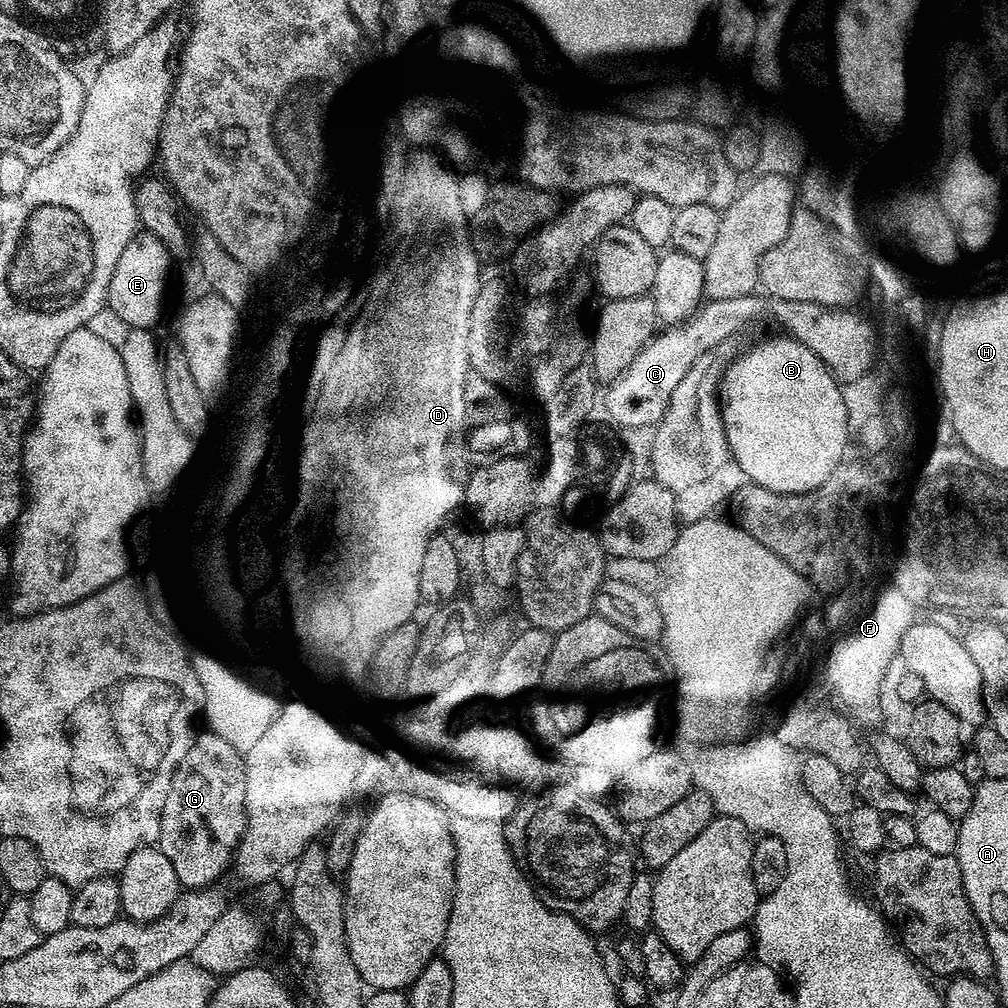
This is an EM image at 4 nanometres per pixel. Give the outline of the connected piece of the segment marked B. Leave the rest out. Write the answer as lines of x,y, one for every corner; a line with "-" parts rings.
793,338
766,344
740,357
727,367
722,381
722,415
732,458
736,459
751,483
771,492
809,492
845,459
844,447
850,443
842,384
813,350

